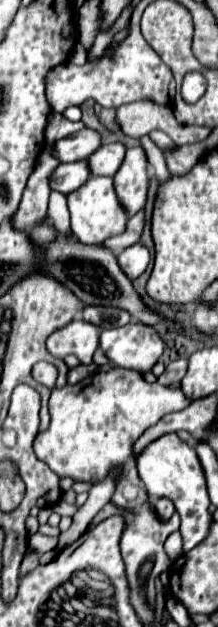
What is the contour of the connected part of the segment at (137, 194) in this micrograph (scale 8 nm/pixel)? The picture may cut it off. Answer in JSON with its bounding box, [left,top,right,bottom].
[115,146,149,216]

